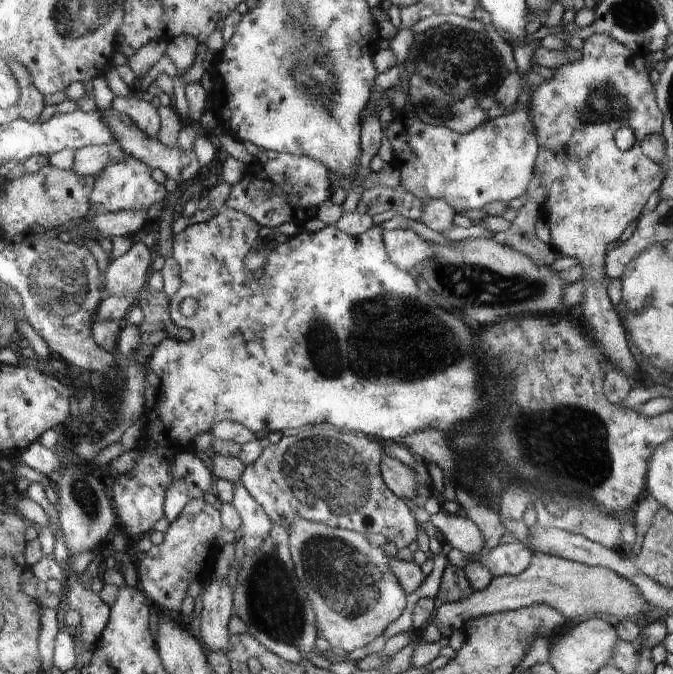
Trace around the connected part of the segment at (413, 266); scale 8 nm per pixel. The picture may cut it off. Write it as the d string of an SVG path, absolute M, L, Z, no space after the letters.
M383 229L383 241L387 254L402 272L420 278L422 264L434 256L434 248L430 241L422 239L412 229Z

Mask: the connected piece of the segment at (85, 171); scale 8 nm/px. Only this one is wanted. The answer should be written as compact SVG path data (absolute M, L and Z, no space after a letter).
M119 144L92 145L76 151L72 169L80 176L96 177L110 164L126 160L126 156L128 154L122 150Z

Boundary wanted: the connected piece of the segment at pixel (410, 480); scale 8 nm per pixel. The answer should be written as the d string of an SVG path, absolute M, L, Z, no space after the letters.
M382 454L382 462L380 462L380 472L382 478L389 489L396 496L404 498L412 502L418 494L414 491L418 490L419 483L417 474L406 464L396 458L391 458L388 454Z

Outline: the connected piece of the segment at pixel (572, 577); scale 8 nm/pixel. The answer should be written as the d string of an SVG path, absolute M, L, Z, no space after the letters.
M532 551L529 565L518 575L493 577L492 582L481 591L474 591L464 600L452 604L442 604L431 622L438 628L451 626L463 630L468 620L488 614L520 610L526 606L546 604L562 612L571 624L584 622L590 618L618 617L628 619L638 612L652 610L637 587L626 577L618 576L608 567L592 567L577 561L567 561L557 556L550 556Z

